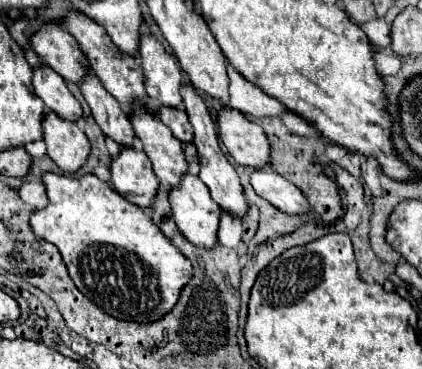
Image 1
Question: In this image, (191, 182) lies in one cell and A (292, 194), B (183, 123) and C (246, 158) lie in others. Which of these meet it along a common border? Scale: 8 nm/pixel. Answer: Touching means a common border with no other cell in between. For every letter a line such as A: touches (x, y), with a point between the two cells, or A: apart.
A: apart
B: apart
C: apart

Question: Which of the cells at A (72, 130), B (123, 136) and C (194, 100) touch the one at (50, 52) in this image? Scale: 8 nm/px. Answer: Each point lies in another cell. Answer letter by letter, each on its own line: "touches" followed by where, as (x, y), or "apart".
A: apart
B: touches (84, 77)
C: apart

